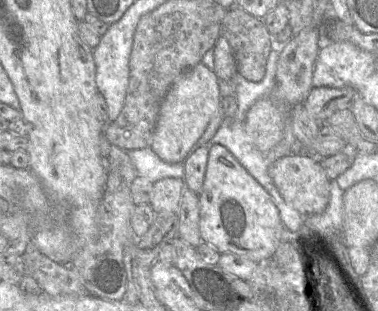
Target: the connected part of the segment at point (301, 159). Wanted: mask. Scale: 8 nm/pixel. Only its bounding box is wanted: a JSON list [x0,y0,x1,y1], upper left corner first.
[269,143,357,217]

